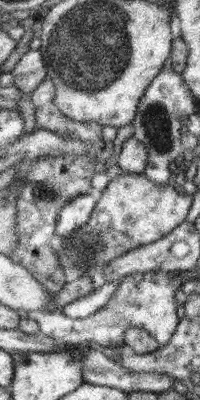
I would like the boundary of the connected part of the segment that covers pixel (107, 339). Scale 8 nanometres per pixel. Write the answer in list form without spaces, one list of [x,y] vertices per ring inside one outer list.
[[[149,271],[146,273],[133,273],[123,277],[111,296],[110,301],[105,304],[99,312],[88,318],[68,318],[60,312],[27,312],[27,316],[35,320],[40,331],[54,338],[57,342],[69,345],[81,345],[83,342],[97,342],[100,345],[111,347],[123,343],[125,331],[130,326],[140,326],[156,338],[161,345],[166,345],[173,336],[179,316],[175,297],[176,292],[182,288],[182,282],[170,273],[164,271]]]

